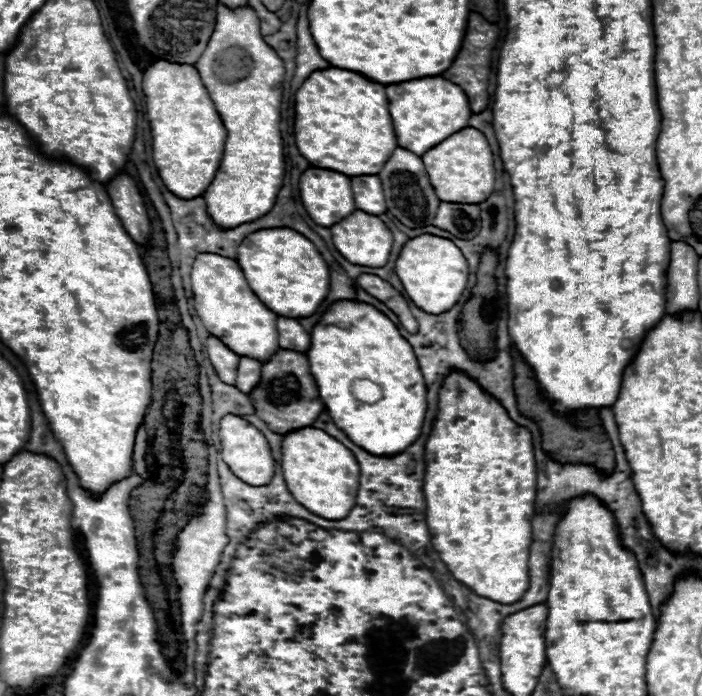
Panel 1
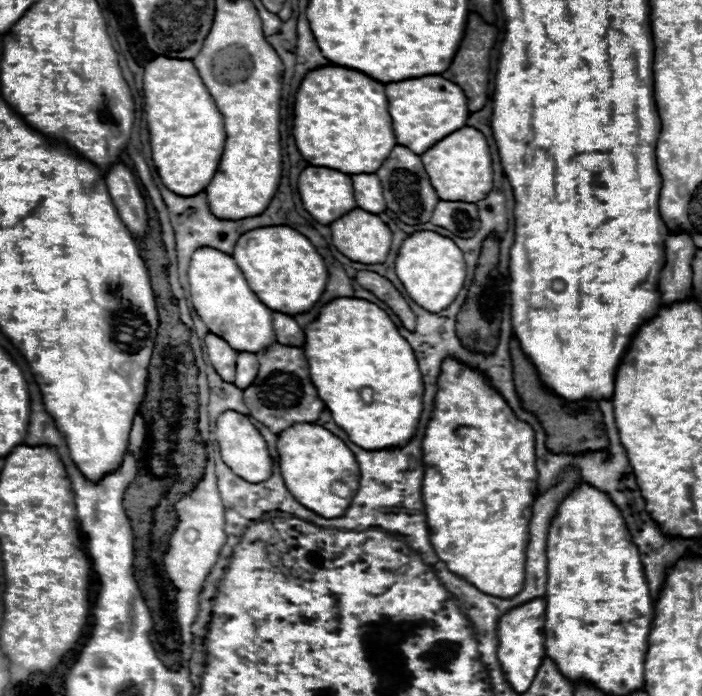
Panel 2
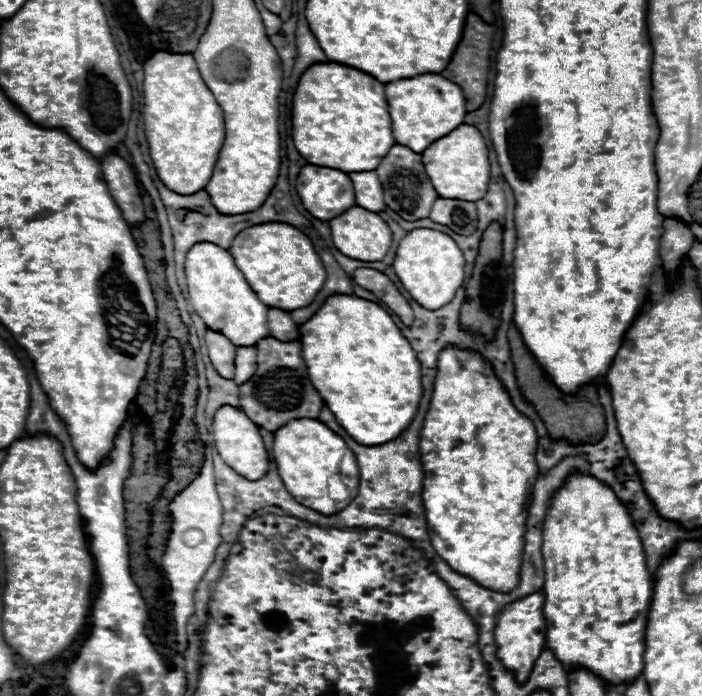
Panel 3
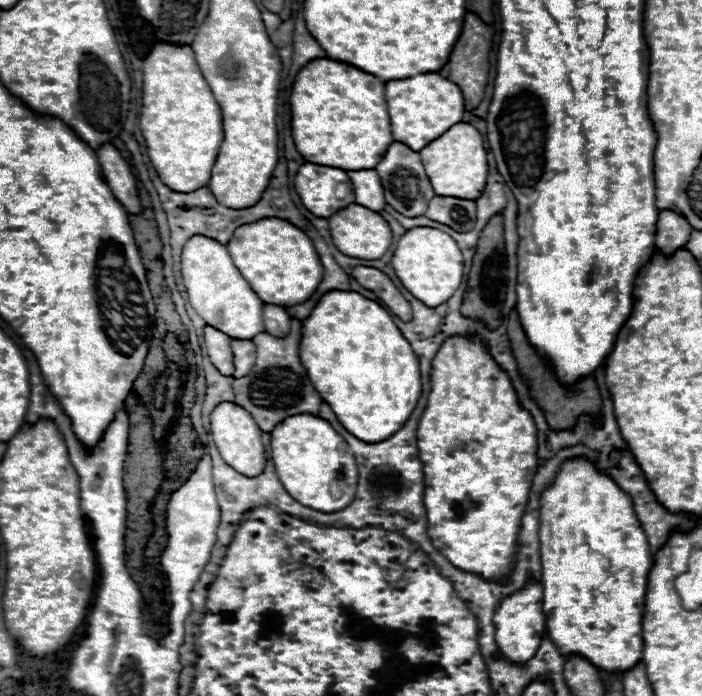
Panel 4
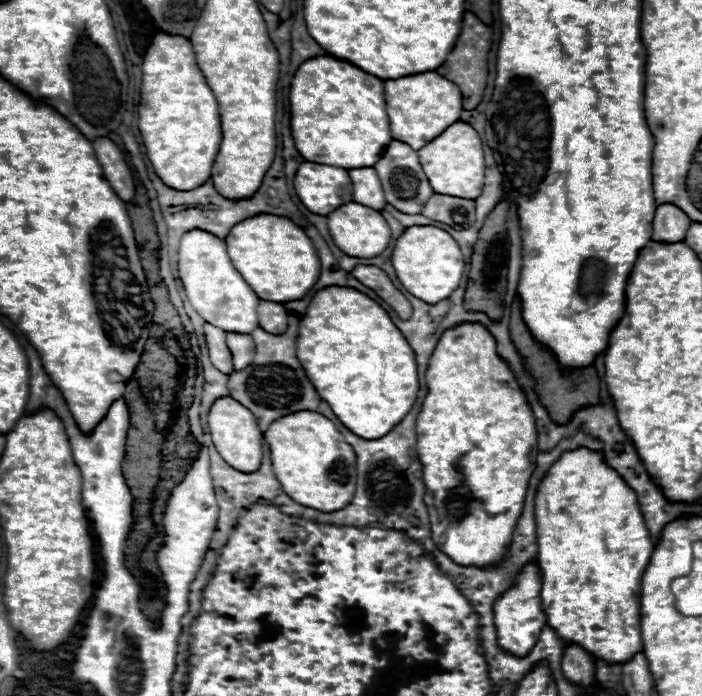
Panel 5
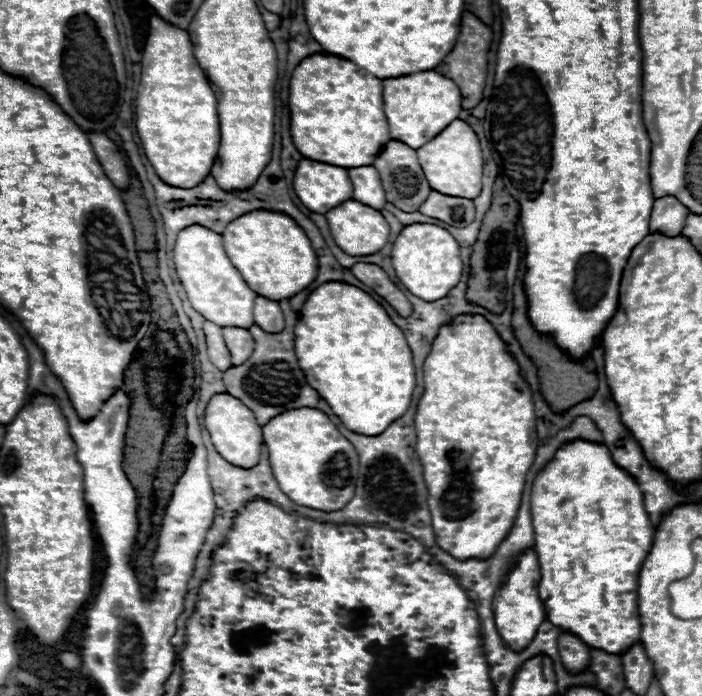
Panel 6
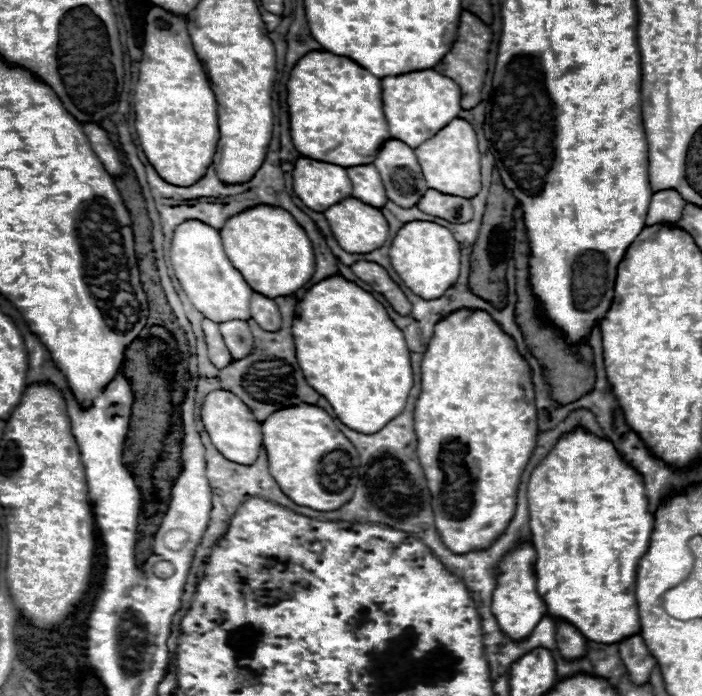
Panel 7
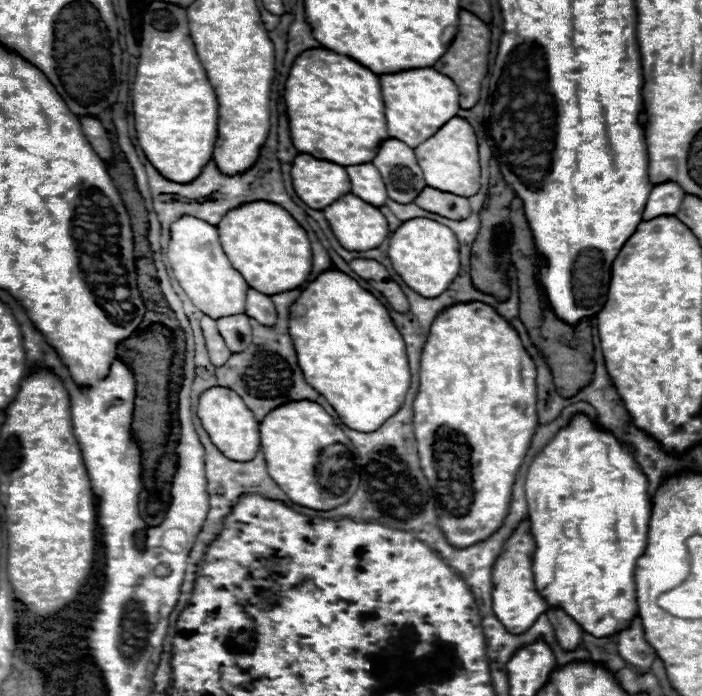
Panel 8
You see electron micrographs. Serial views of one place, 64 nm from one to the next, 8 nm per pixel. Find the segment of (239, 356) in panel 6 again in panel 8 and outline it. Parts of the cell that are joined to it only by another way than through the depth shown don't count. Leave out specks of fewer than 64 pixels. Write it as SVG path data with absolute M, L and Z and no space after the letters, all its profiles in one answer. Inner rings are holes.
M246 314L224 316L224 318L216 320L216 326L218 326L224 342L228 344L230 352L240 352L240 350L248 348L248 344L252 342L252 330L250 330L248 320L250 318Z

